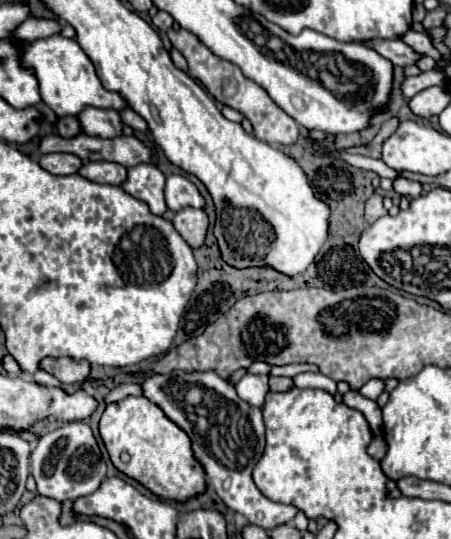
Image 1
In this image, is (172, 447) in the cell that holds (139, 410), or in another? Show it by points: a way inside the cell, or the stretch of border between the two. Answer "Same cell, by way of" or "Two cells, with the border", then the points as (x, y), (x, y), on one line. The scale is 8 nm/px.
Same cell, by way of (154, 428)

